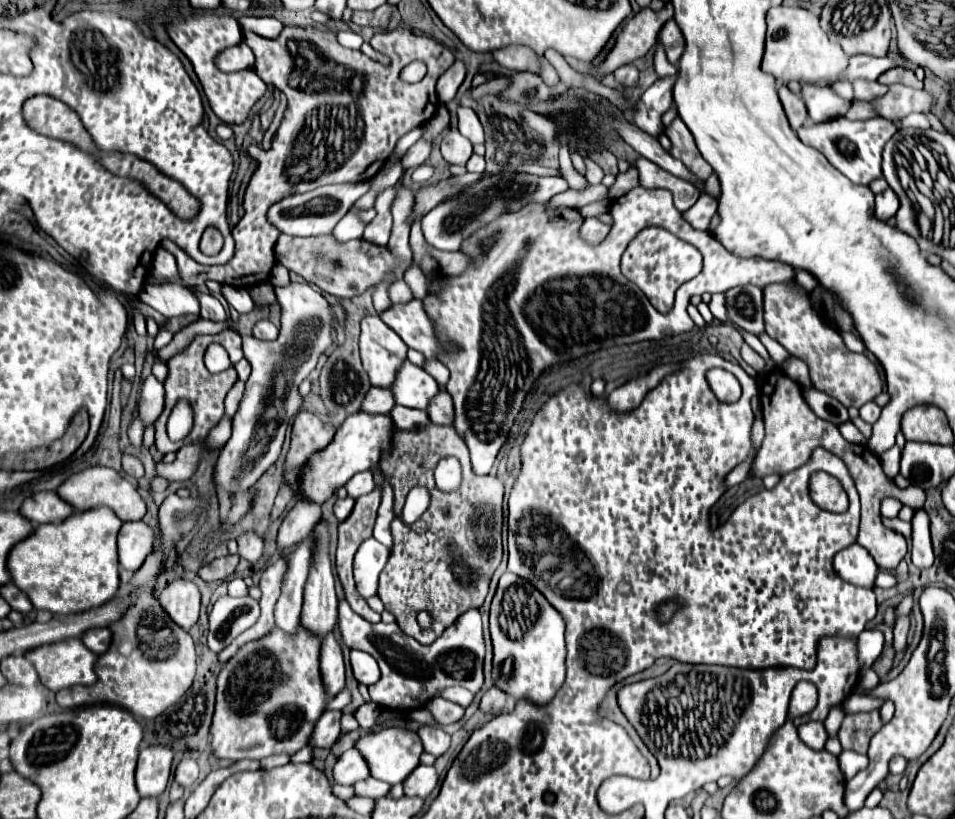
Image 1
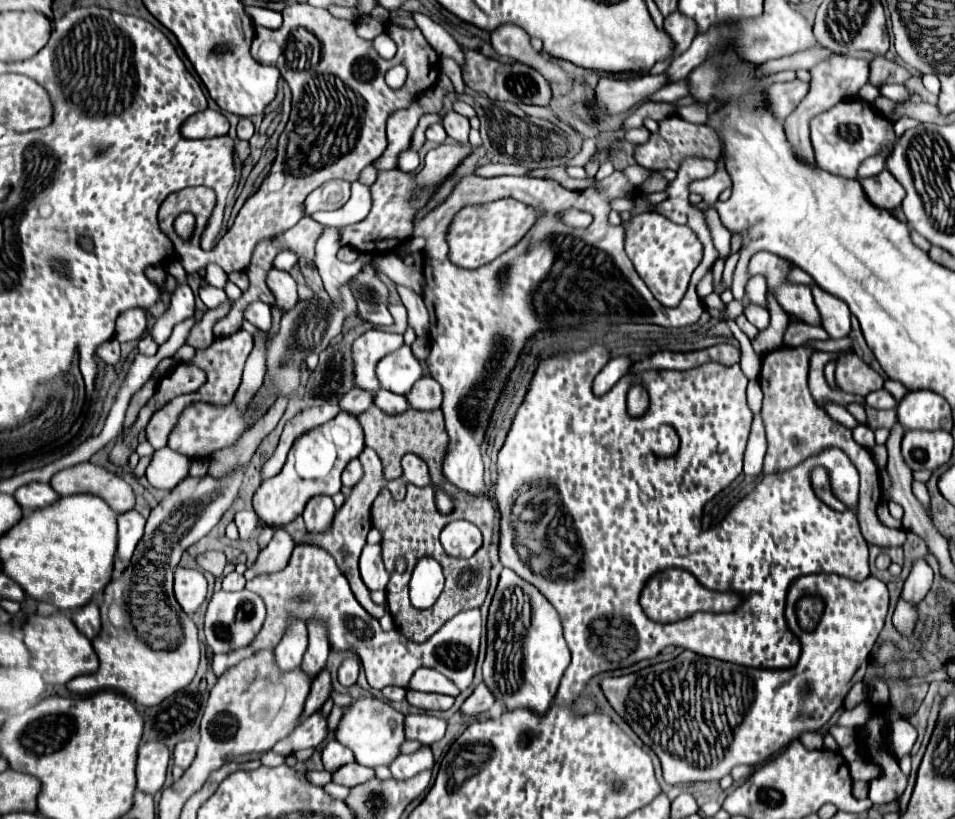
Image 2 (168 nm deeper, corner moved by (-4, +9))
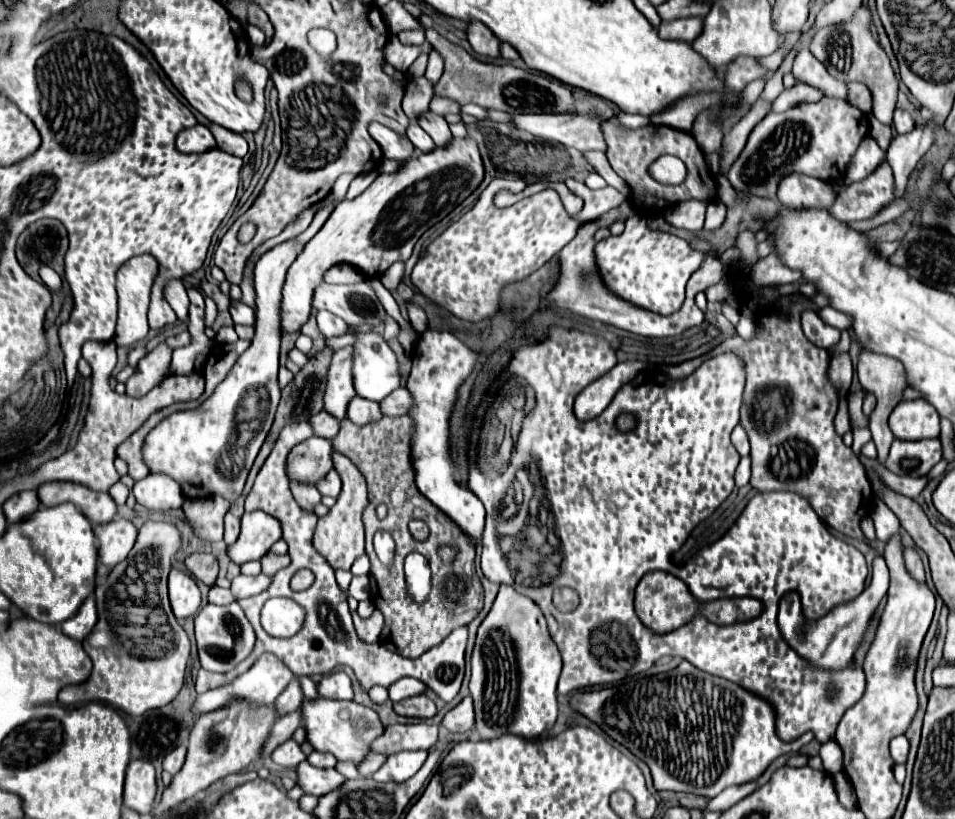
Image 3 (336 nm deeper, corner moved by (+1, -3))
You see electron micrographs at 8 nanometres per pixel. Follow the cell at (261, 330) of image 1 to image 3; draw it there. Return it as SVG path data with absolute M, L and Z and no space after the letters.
M231 301L231 317L235 325L255 325L255 311L247 305L241 305L237 301Z

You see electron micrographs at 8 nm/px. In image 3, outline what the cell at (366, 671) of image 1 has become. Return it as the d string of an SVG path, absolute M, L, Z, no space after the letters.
M343 671L323 677L323 681L317 685L317 689L319 689L319 695L325 699L353 699L351 679Z

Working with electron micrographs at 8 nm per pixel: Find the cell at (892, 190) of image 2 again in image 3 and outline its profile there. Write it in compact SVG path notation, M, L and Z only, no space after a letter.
M883 163L873 175L843 189L829 209L839 221L865 221L873 219L883 207L895 201L893 171Z

